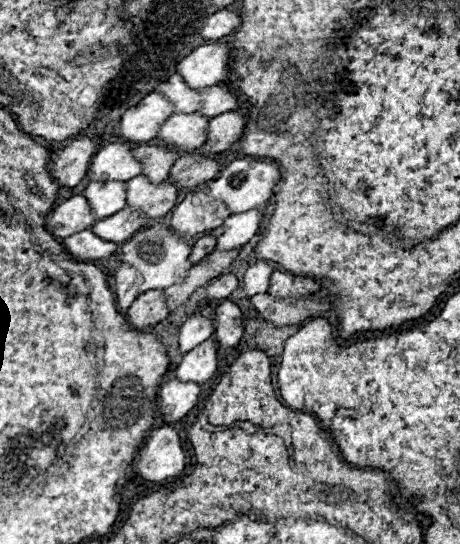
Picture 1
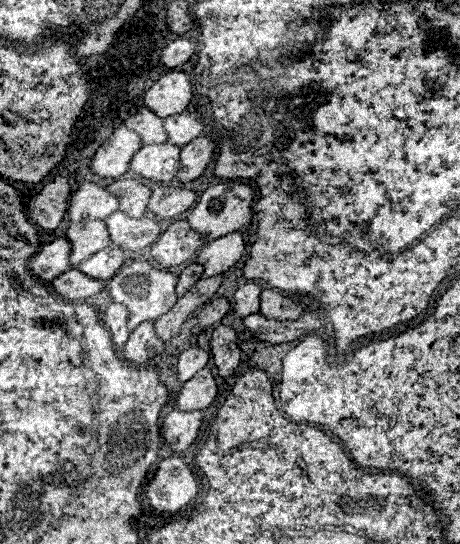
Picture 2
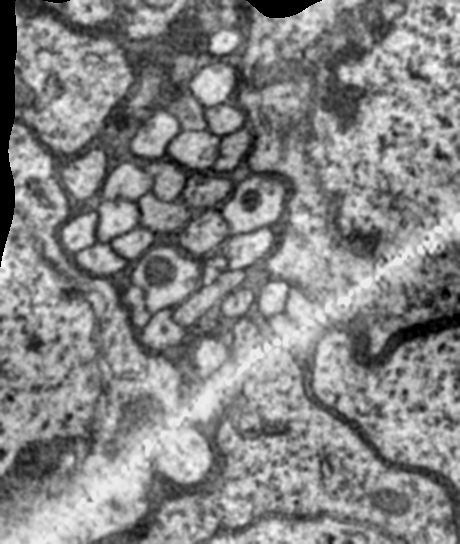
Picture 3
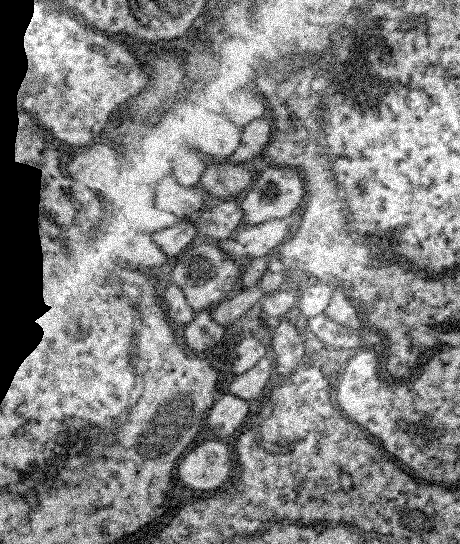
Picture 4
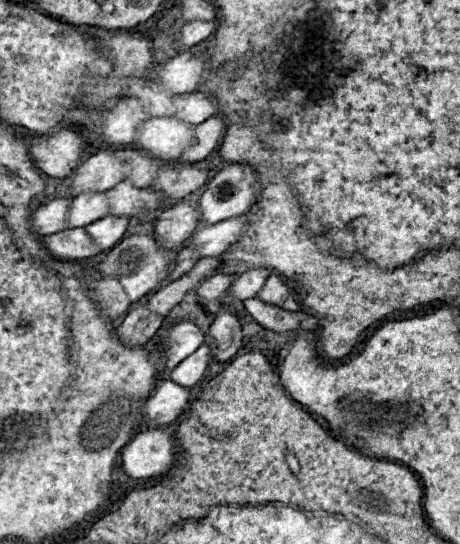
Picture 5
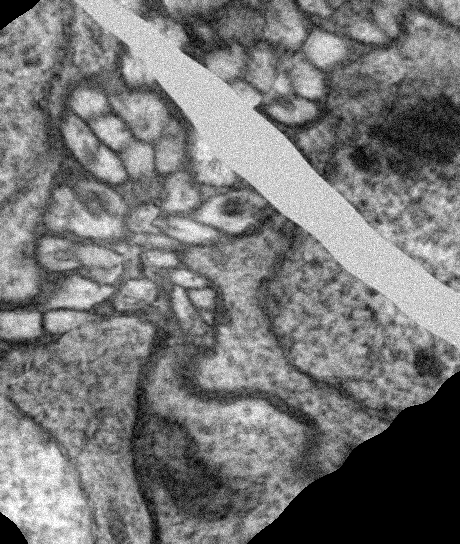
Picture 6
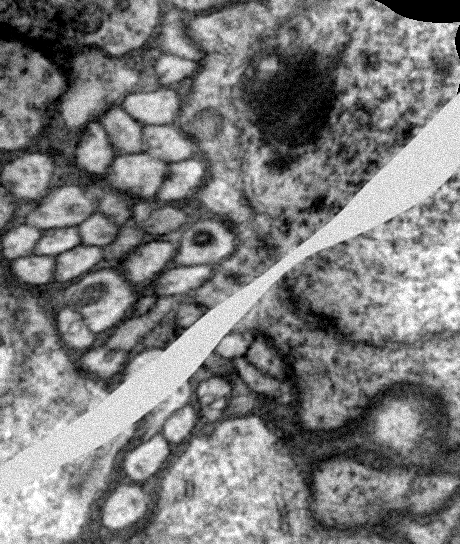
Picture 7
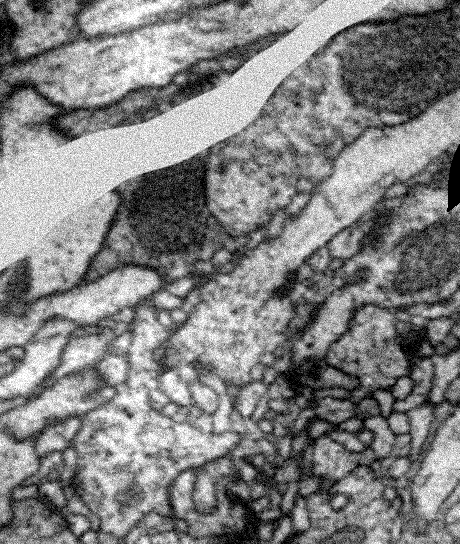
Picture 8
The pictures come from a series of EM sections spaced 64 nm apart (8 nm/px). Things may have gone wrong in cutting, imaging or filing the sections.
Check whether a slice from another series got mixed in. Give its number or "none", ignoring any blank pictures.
8

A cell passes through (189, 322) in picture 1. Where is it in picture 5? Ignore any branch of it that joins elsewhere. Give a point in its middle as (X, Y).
(186, 338)

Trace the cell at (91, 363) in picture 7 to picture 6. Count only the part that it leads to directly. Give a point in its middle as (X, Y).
(49, 249)

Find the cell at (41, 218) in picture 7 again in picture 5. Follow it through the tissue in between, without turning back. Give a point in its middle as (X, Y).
(102, 172)

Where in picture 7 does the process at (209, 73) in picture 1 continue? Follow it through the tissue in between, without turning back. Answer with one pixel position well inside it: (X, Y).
(157, 108)

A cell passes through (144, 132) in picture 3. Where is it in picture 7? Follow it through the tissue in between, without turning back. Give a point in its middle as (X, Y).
(94, 155)

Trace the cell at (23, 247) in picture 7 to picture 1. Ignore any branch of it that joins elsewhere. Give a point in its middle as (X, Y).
(75, 215)

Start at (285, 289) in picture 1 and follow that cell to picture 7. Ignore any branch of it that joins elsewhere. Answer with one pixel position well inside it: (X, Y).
(260, 356)

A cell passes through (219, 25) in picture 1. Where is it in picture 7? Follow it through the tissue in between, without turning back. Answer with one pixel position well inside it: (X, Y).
(170, 69)

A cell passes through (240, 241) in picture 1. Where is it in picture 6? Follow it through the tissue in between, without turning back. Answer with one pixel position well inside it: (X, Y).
(186, 231)

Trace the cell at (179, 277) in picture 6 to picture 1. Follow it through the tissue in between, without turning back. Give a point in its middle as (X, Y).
(258, 280)

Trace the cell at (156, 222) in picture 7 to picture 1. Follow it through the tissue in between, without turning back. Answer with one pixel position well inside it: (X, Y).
(190, 170)

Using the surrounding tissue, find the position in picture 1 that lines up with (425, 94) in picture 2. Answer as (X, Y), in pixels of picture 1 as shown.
(456, 95)

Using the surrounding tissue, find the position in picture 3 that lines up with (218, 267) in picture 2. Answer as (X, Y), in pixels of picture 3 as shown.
(248, 259)

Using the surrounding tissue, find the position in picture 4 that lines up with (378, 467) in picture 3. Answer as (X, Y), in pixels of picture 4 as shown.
(399, 483)

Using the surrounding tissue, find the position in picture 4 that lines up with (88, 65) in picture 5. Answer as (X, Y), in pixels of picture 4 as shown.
(121, 78)

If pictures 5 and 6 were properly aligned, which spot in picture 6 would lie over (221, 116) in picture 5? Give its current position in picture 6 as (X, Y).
(326, 110)

